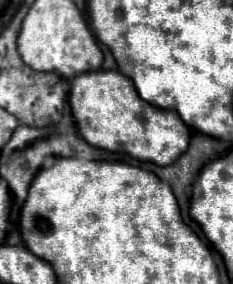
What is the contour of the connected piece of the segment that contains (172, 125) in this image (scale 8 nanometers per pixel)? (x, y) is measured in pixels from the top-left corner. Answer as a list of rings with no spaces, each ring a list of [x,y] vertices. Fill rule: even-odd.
[[[96,70],[74,78],[70,106],[80,136],[96,148],[124,150],[130,156],[160,166],[172,164],[188,148],[190,128],[174,110],[162,110],[146,100],[134,88],[134,82],[118,70]]]

